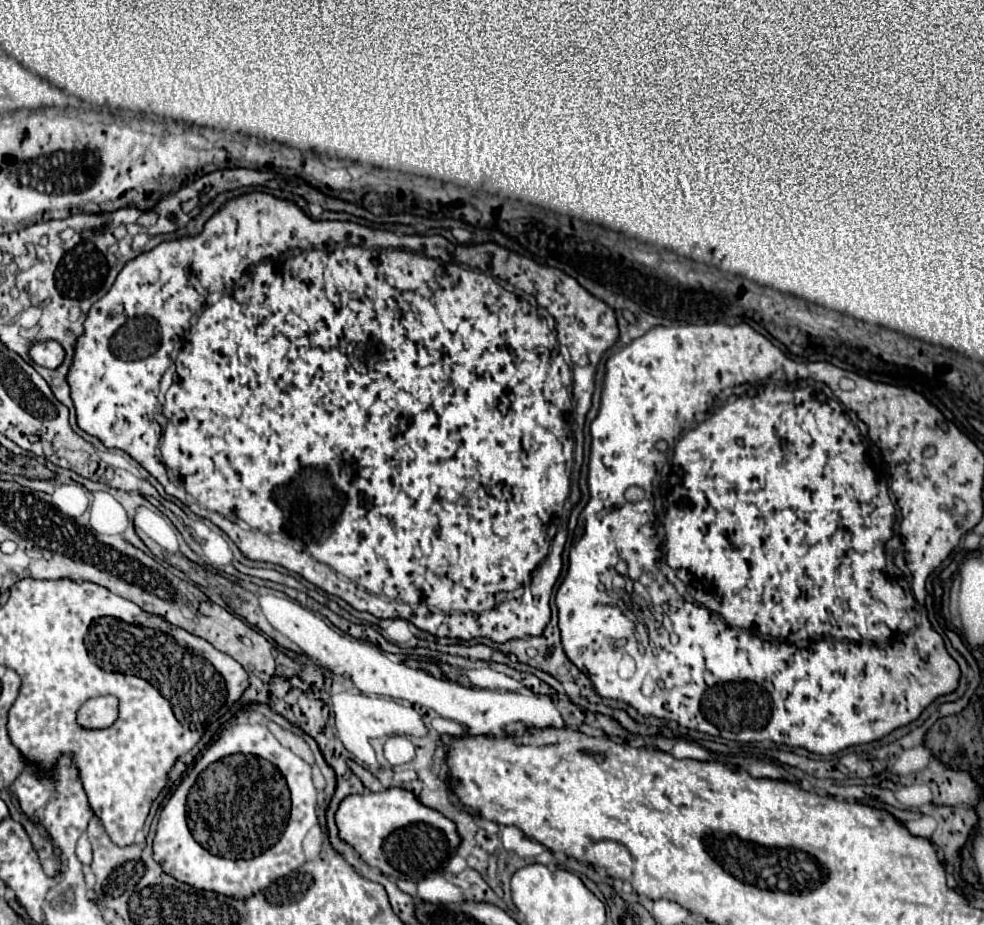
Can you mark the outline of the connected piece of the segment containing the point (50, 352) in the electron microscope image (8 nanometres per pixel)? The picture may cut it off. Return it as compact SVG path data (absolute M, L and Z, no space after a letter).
M47 340L47 342L35 342L31 348L29 348L29 356L35 364L39 366L45 366L45 368L57 368L61 362L63 362L63 356L65 352L61 350L61 346L53 340Z

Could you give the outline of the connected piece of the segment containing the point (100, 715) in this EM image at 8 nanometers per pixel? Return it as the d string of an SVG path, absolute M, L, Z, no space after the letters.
M99 696L87 700L77 712L77 724L87 730L109 728L117 720L117 698Z

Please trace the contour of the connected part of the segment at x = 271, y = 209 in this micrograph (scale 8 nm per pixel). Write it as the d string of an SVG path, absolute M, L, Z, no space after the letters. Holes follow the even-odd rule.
M251 192L251 194L243 194L243 196L237 196L229 202L225 202L223 208L219 208L203 226L201 234L197 236L183 236L183 238L177 238L177 240L167 240L167 242L161 242L159 246L155 246L153 250L149 252L143 252L139 254L137 258L129 260L123 270L119 272L115 284L111 286L111 290L101 298L97 300L89 314L87 314L87 320L85 320L85 332L77 338L75 342L75 348L73 348L73 362L71 362L71 368L67 372L67 384L71 388L71 398L73 398L73 404L75 404L75 410L77 410L77 424L81 430L85 430L87 434L99 438L107 448L119 448L123 452L127 452L133 460L137 460L151 476L157 478L159 484L163 484L165 492L171 494L171 496L177 496L181 498L181 502L187 504L187 496L193 500L193 506L197 510L197 514L201 518L207 518L211 520L215 526L219 526L235 544L237 548L241 550L243 556L247 556L249 560L257 560L257 562L269 562L269 564L277 564L277 566L283 566L299 576L303 576L307 582L319 586L321 590L325 590L327 594L335 594L339 598L343 598L347 604L351 604L355 610L363 610L363 612L369 612L377 618L405 618L409 620L411 624L415 624L419 630L423 632L429 632L433 636L439 636L439 638L459 638L459 640L473 640L473 638L489 638L493 642L509 642L509 640L515 640L515 638L529 638L529 636L537 636L537 634L543 634L545 626L549 624L549 618L551 618L551 606L549 606L549 600L551 600L551 592L553 592L553 586L557 582L557 574L561 574L561 568L563 568L562 553L567 540L567 521L566 518L564 522L559 526L557 532L557 522L563 514L563 504L564 514L570 514L573 505L576 505L581 498L581 493L570 493L571 484L578 484L578 479L580 475L580 469L584 460L584 435L582 431L574 435L575 444L573 440L567 436L567 416L571 412L571 370L567 366L567 362L563 360L561 352L559 352L559 342L565 344L569 348L569 354L571 354L571 360L573 360L573 396L577 400L577 418L579 422L585 422L585 416L591 408L591 396L595 392L595 370L597 370L597 364L601 360L601 356L619 340L619 326L617 326L617 316L613 312L613 308L609 308L603 300L591 296L583 286L579 286L579 282L571 276L567 276L565 272L557 270L557 268L551 268L551 266L543 266L543 264L537 264L535 260L531 258L525 258L525 256L519 256L499 244L493 244L493 242L487 242L487 244L479 244L479 246L465 246L465 244L449 244L449 240L445 240L443 236L395 236L393 232L387 232L387 230L371 230L367 226L359 226L355 222L325 222L325 220L311 220L307 214L303 214L295 204L287 202L287 200L277 200L273 198L271 194L263 194L263 192ZM333 244L351 244L351 246L343 246L339 250L315 250L315 246L333 246ZM359 246L379 246L379 248L397 248L397 250L367 250L367 248L359 248ZM445 262L457 262L457 264L465 264L469 268L479 268L481 272L473 272L473 270L467 270L467 268L461 268L457 264L445 264ZM483 272L491 272L493 276L497 278L503 278L507 282L511 282L513 286L519 286L521 290L525 292L531 292L539 306L543 306L557 322L557 336L549 330L547 326L547 320L537 312L535 306L531 306L527 300L519 298L515 292L509 292L505 290L501 284L495 282L493 276L487 276ZM207 294L219 294L219 300L215 304L207 304ZM197 316L197 322L191 326L191 318ZM181 342L181 348L179 348L179 354L175 358L175 366L177 366L177 374L179 374L179 380L173 382L171 390L165 394L165 406L161 406L157 395L158 389L161 381L161 376L163 372L167 370L169 362L171 362L171 352L175 348L175 344ZM163 412L163 416L167 418L167 426L165 426L165 434L163 434L163 442L161 442L161 460L159 459L158 446L159 446L159 434L161 432L161 426L153 418L156 413ZM173 488L183 488L183 496L181 492L173 492Z

